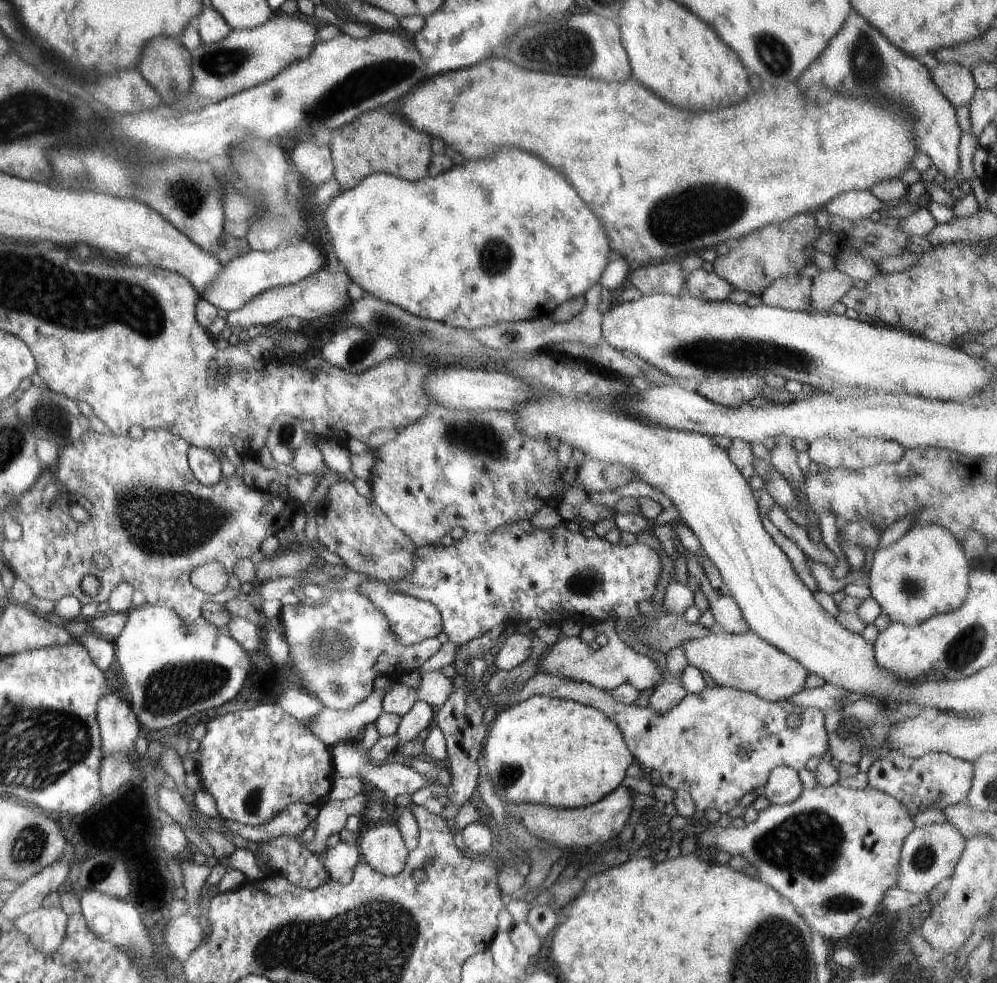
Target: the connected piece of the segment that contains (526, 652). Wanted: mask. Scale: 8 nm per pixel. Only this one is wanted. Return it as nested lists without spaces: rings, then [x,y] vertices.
[[[523,633],[510,634],[501,640],[494,660],[498,671],[509,671],[531,657],[532,639]]]

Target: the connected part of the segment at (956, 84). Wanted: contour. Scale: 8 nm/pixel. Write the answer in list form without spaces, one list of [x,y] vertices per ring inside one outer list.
[[[942,63],[930,69],[932,80],[939,91],[955,106],[968,105],[977,89],[970,70],[960,65]]]

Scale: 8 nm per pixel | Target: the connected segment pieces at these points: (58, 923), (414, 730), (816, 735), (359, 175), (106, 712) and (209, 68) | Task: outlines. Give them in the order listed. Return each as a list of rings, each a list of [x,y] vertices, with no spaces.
[[[40,907],[13,920],[20,932],[47,953],[54,952],[64,942],[67,915],[60,907]]]
[[[417,699],[412,708],[402,717],[397,730],[399,744],[414,740],[425,733],[434,724],[436,710],[426,701]]]
[[[538,673],[524,683],[523,688],[516,695],[515,703],[534,695],[570,699],[603,712],[620,729],[624,742],[636,759],[636,763],[643,768],[651,768],[655,776],[660,778],[662,785],[673,791],[688,792],[693,798],[696,811],[717,810],[720,814],[729,814],[748,792],[756,790],[759,786],[765,786],[769,779],[769,772],[774,768],[787,766],[799,771],[813,756],[819,756],[821,759],[828,758],[828,737],[824,727],[826,712],[807,707],[804,713],[798,716],[800,720],[798,726],[790,728],[786,725],[786,717],[792,713],[793,708],[790,702],[771,703],[748,691],[732,687],[706,686],[698,694],[687,694],[678,706],[665,713],[657,713],[650,706],[624,704],[618,702],[611,695],[611,691],[574,679],[544,673]]]
[[[386,104],[384,110],[366,112],[362,114],[362,120],[358,116],[354,122],[334,129],[329,149],[333,160],[333,177],[338,180],[342,191],[354,188],[360,180],[376,173],[394,174],[410,182],[428,176],[428,164],[432,158],[430,136],[412,130],[400,116],[394,114],[394,108],[394,104]]]
[[[110,691],[98,699],[96,716],[101,732],[103,758],[112,752],[127,752],[131,762],[140,764],[134,748],[141,724],[129,703]]]
[[[275,13],[265,25],[258,28],[232,29],[220,42],[200,45],[191,52],[191,91],[210,98],[213,103],[219,103],[250,87],[272,80],[287,66],[312,54],[316,43],[321,41],[318,37],[318,27],[315,21],[300,14]]]

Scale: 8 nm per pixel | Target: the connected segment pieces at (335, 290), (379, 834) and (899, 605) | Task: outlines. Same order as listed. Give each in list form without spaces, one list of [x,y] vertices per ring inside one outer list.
[[[322,267],[319,271],[313,272],[296,284],[268,289],[257,294],[241,309],[230,311],[225,319],[227,325],[236,332],[248,330],[252,326],[267,327],[269,324],[282,320],[282,318],[288,318],[288,316],[296,316],[296,318],[310,321],[327,314],[336,315],[337,312],[344,312],[349,306],[348,282],[349,276],[345,272],[330,272],[326,267]]]
[[[390,821],[370,824],[366,832],[358,834],[357,845],[367,863],[389,877],[402,872],[409,853],[400,831]]]
[[[926,523],[910,528],[894,544],[876,550],[870,560],[868,588],[881,613],[892,623],[912,627],[936,615],[958,610],[968,596],[970,571],[962,543],[944,527]]]

